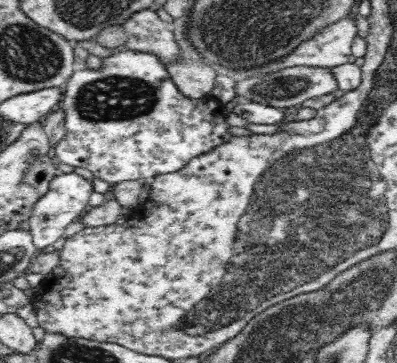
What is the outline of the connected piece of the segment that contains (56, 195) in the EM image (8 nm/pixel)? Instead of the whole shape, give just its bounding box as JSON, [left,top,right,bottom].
[30,173,95,249]

